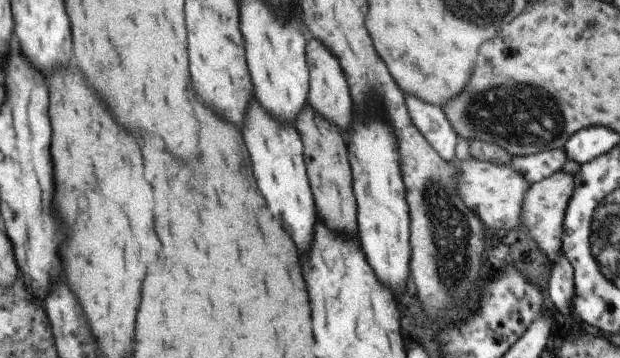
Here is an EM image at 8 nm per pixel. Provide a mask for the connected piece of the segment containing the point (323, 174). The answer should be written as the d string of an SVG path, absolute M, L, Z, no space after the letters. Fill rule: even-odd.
M311 106L301 112L293 124L297 130L301 130L300 138L303 140L303 153L309 172L307 176L313 194L317 194L317 210L321 210L321 220L325 226L329 226L329 230L353 234L357 230L355 200L351 192L351 172L345 154L345 142L339 130L331 122L325 122Z

